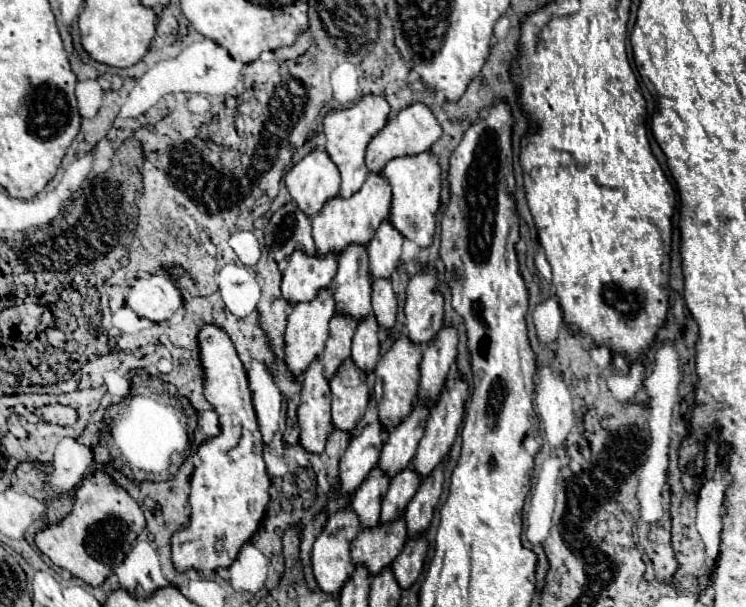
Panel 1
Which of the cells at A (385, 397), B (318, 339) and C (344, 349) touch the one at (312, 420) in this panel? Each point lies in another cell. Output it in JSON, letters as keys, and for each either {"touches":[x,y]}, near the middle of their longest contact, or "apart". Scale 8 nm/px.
{"A":"apart","B":{"touches":[310,364]},"C":{"touches":[322,371]}}

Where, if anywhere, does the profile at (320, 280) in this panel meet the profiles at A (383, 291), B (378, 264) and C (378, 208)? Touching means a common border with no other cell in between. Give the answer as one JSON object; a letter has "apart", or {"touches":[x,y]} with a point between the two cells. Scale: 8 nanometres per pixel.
{"A":"apart","B":"apart","C":{"touches":[326,255]}}

